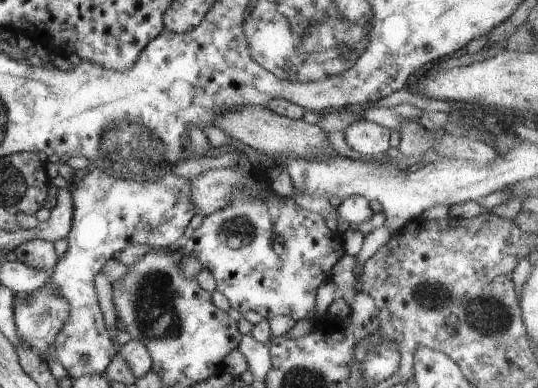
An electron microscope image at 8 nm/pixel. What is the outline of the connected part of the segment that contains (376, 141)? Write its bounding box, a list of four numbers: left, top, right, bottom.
[343,119,391,154]

